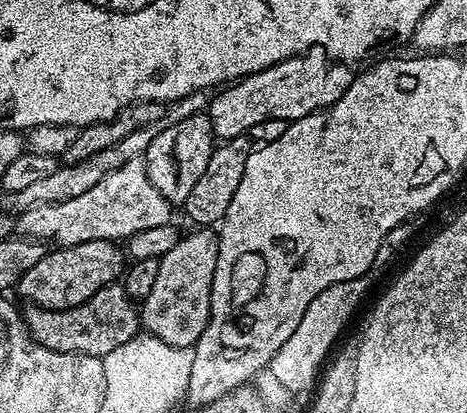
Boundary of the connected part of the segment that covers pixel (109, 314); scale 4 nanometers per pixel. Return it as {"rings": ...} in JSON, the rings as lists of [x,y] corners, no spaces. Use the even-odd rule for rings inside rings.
{"rings":[[[119,283],[101,287],[97,295],[72,309],[46,309],[32,304],[26,308],[21,313],[22,324],[26,325],[31,338],[53,351],[84,353],[103,358],[109,355],[109,351],[121,347],[121,343],[129,343],[141,333],[140,310]]]}

